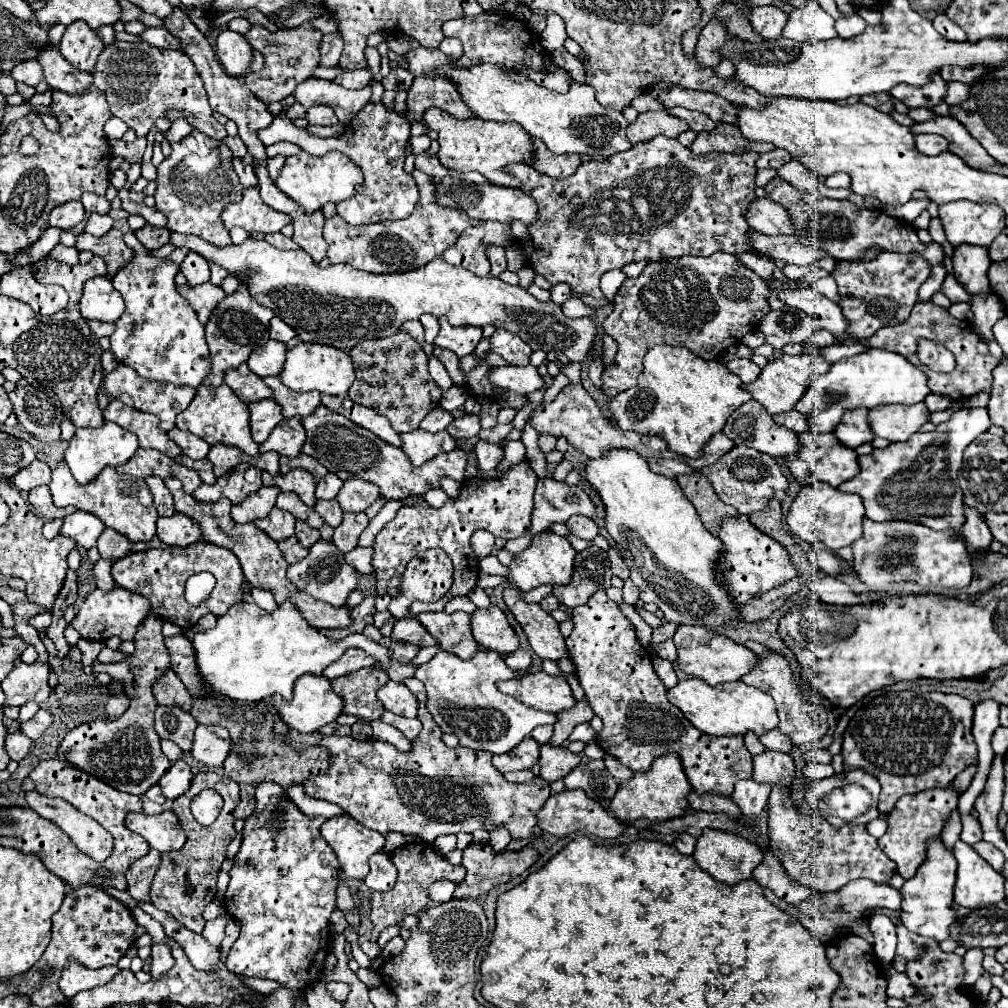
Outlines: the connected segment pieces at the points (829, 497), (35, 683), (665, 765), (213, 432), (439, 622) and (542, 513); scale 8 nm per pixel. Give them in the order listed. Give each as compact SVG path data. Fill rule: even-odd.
M813 483L813 485L805 485L795 501L789 507L787 513L787 527L789 531L811 543L811 545L825 545L831 551L837 551L845 545L851 545L853 541L857 541L861 537L861 521L863 521L863 513L865 507L859 499L859 495L853 493L843 493L827 483Z
M17 659L7 679L3 679L3 693L5 693L3 707L21 707L27 701L35 701L41 705L51 693L47 677L49 677L47 663L35 661L27 665L21 659Z
M667 753L667 755L661 755L659 759L655 759L653 767L647 773L635 773L633 779L621 783L609 809L623 823L637 821L637 819L649 819L649 821L661 823L661 821L675 819L689 809L687 795L691 791L693 791L693 787L683 771L681 759L675 753Z
M201 385L191 405L177 415L177 427L203 437L209 445L223 443L237 447L247 455L259 455L259 445L251 439L249 433L249 409L239 397L235 397L235 393L227 385L219 385L217 389Z
M419 613L417 619L427 627L431 637L437 639L441 651L453 653L461 659L469 659L479 651L471 635L471 617L469 613Z
M545 477L545 479L537 479L537 489L535 489L535 509L533 509L533 517L531 517L531 527L529 533L507 541L505 549L511 555L521 553L523 549L527 549L531 545L531 539L545 531L551 523L555 521L567 521L571 515L585 515L585 517L593 517L595 515L595 505L593 501L587 497L587 493L581 487L569 487L565 483L555 481L553 477Z

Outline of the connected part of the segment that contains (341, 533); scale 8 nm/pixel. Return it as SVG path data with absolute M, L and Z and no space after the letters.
M345 513L343 523L335 529L335 535L333 535L335 547L339 547L341 553L349 553L357 545L357 539L367 527L367 523L369 523L369 517L365 513Z

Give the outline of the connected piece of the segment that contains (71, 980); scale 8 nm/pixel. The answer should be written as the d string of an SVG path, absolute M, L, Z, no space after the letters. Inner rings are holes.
M71 961L71 963L67 963L67 967L63 967L63 975L61 975L59 987L61 987L63 995L75 997L79 991L87 991L87 989L99 987L103 983L109 983L115 977L117 971L119 971L117 967L87 969L87 967Z

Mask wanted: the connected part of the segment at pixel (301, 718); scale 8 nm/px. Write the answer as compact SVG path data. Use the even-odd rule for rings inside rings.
M317 675L299 677L295 681L295 689L293 689L293 699L291 701L281 699L281 695L273 695L271 701L273 701L273 707L277 709L277 713L281 715L283 723L287 723L289 729L295 729L299 733L315 733L323 725L335 721L343 711L343 699L339 699L339 695L333 693L331 683L325 677L317 677Z

